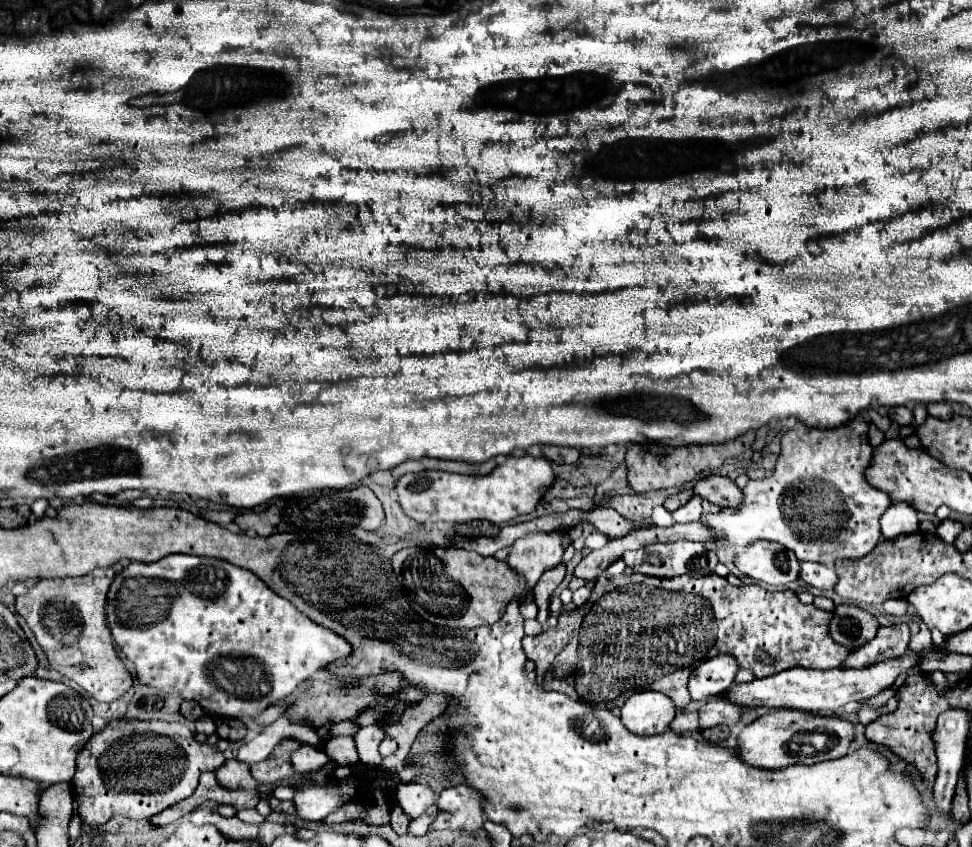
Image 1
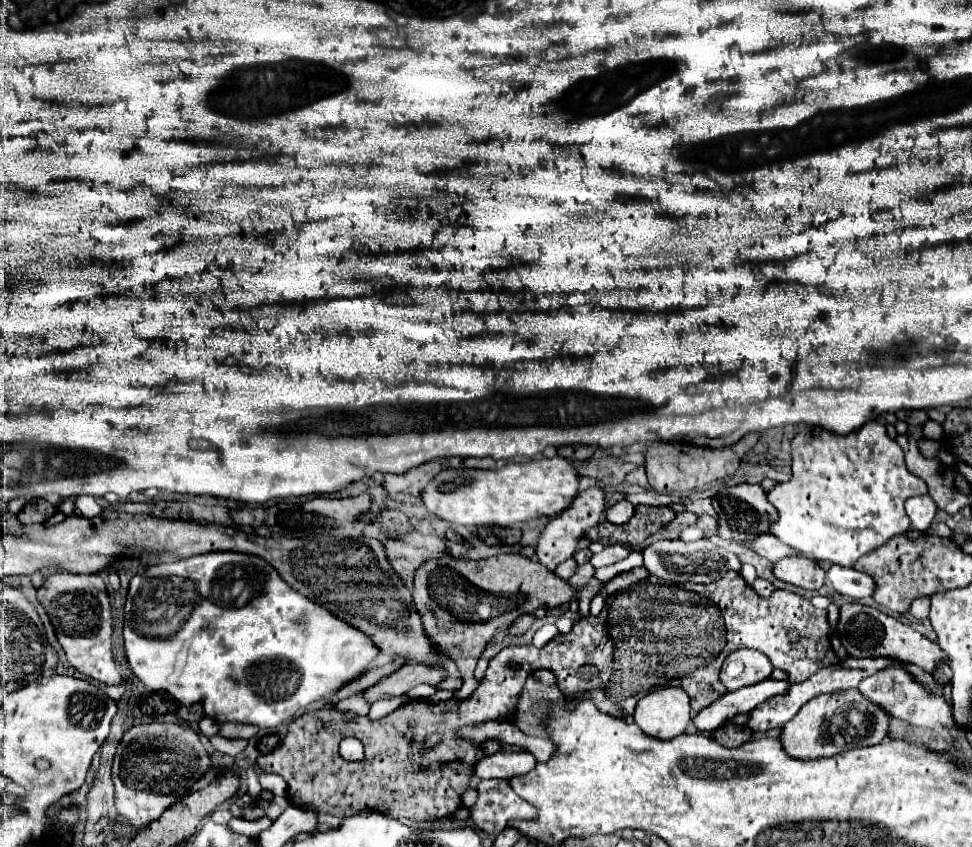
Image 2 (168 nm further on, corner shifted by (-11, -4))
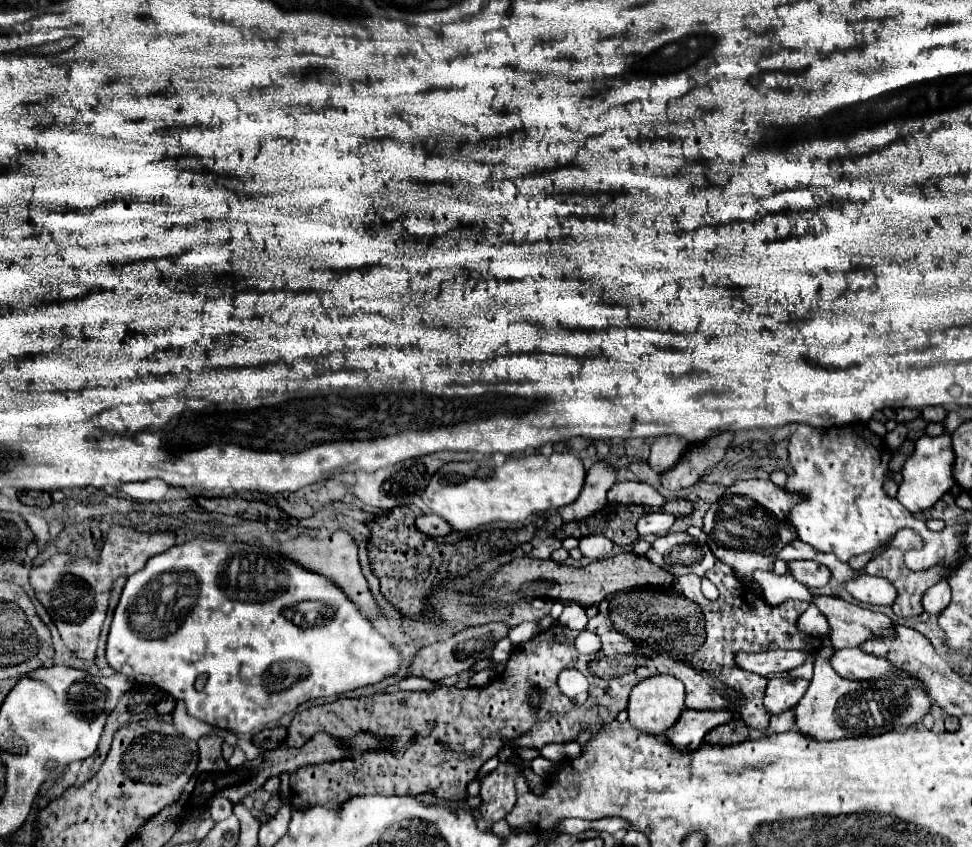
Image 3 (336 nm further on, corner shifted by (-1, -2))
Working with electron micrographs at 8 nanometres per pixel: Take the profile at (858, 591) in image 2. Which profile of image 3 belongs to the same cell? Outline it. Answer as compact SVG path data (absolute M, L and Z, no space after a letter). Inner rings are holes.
M861 574L851 584L845 586L853 598L865 604L879 604L879 606L893 606L897 600L897 588L879 576Z

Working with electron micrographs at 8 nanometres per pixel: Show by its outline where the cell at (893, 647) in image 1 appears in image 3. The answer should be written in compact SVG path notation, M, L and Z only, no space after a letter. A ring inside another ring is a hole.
M791 676L771 678L765 690L765 708L771 714L779 714L787 708L795 708L795 704L805 694L805 690L807 690L805 680L799 682L799 678L791 678Z

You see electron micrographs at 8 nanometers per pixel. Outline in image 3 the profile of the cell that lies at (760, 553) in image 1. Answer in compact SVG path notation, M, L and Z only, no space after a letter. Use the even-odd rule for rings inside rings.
M797 560L797 562L789 562L789 570L795 576L795 580L799 580L801 584L805 584L807 588L821 588L829 582L831 572L827 566L813 562L813 560Z

